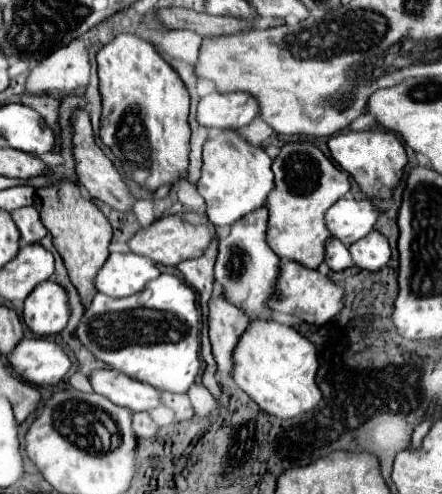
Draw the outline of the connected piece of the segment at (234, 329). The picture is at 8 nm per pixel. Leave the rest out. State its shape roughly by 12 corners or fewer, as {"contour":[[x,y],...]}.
{"contour":[[227,297],[209,301],[209,339],[231,383],[233,349],[249,317]]}

